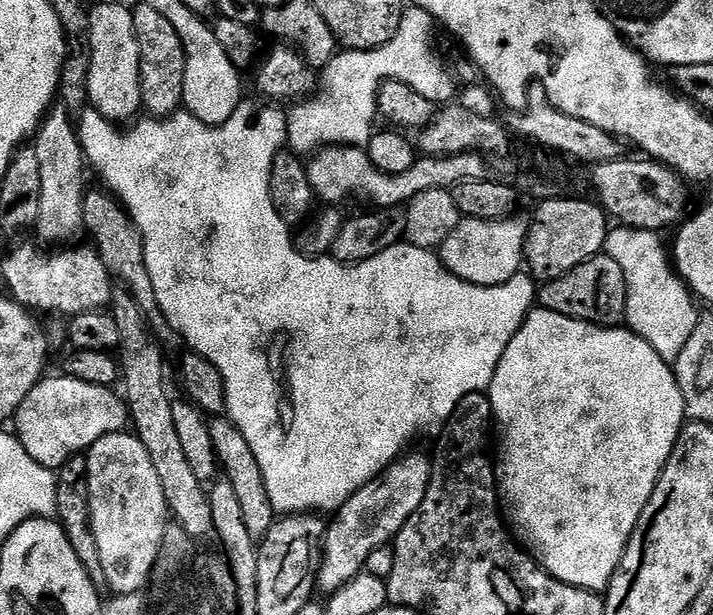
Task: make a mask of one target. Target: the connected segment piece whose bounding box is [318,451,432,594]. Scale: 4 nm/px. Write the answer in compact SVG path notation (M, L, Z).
M411 452L401 455L385 472L362 486L362 490L353 494L331 517L320 557L318 588L321 593L337 592L346 586L346 582L365 571L370 554L379 548L389 547L418 506L422 506L422 498L426 498L432 477L432 456Z

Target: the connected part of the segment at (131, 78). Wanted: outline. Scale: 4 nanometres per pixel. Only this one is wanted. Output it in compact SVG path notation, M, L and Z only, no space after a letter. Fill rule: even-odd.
M108 2L89 11L88 29L91 34L91 68L87 82L89 103L97 112L115 124L131 121L143 107L141 98L140 47L133 30L133 11Z

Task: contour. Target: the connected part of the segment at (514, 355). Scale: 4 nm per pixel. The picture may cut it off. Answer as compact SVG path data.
M536 306L529 311L518 334L510 338L510 346L506 346L506 354L502 354L502 362L498 362L498 370L494 370L494 378L486 394L494 406L494 439L500 442L500 478L496 478L494 488L496 494L500 494L502 520L508 520L512 526L516 526L532 553L552 573L584 586L587 591L607 589L630 542L632 531L640 520L642 510L647 506L658 478L668 465L680 430L686 423L682 390L676 381L673 365L664 361L654 347L650 346L650 342L636 336L627 327L588 324L584 320L566 318L562 314Z

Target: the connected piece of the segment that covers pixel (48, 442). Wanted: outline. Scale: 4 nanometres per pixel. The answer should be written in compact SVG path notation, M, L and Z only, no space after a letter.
M47 375L23 400L14 417L14 434L30 458L52 471L92 448L98 439L125 431L130 424L127 401L112 388L93 386L73 376Z

